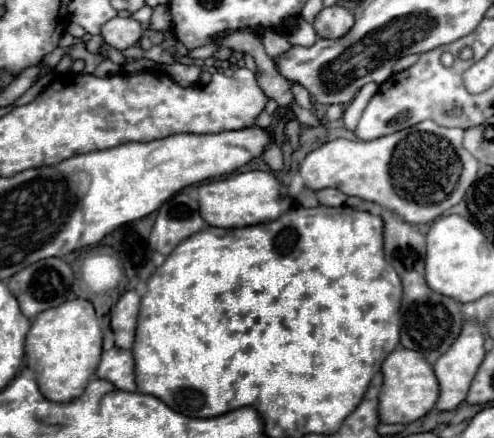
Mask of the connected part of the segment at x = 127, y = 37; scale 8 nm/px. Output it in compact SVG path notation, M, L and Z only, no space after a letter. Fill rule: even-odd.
M116 16L102 26L104 42L108 42L116 50L126 50L128 46L136 44L140 40L142 32L144 32L144 28L140 26L140 22L130 16L126 16L126 18Z

